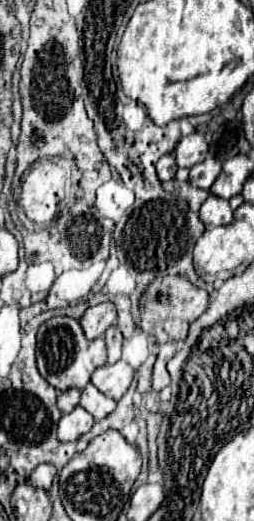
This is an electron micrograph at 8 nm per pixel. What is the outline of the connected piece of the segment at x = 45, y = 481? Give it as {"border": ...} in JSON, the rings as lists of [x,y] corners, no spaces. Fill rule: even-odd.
{"border":[[[46,463],[46,465],[38,465],[38,467],[34,469],[34,473],[30,475],[28,483],[30,483],[30,485],[34,485],[34,487],[38,487],[38,489],[48,491],[48,489],[52,487],[54,477],[56,477],[56,467]]]}

